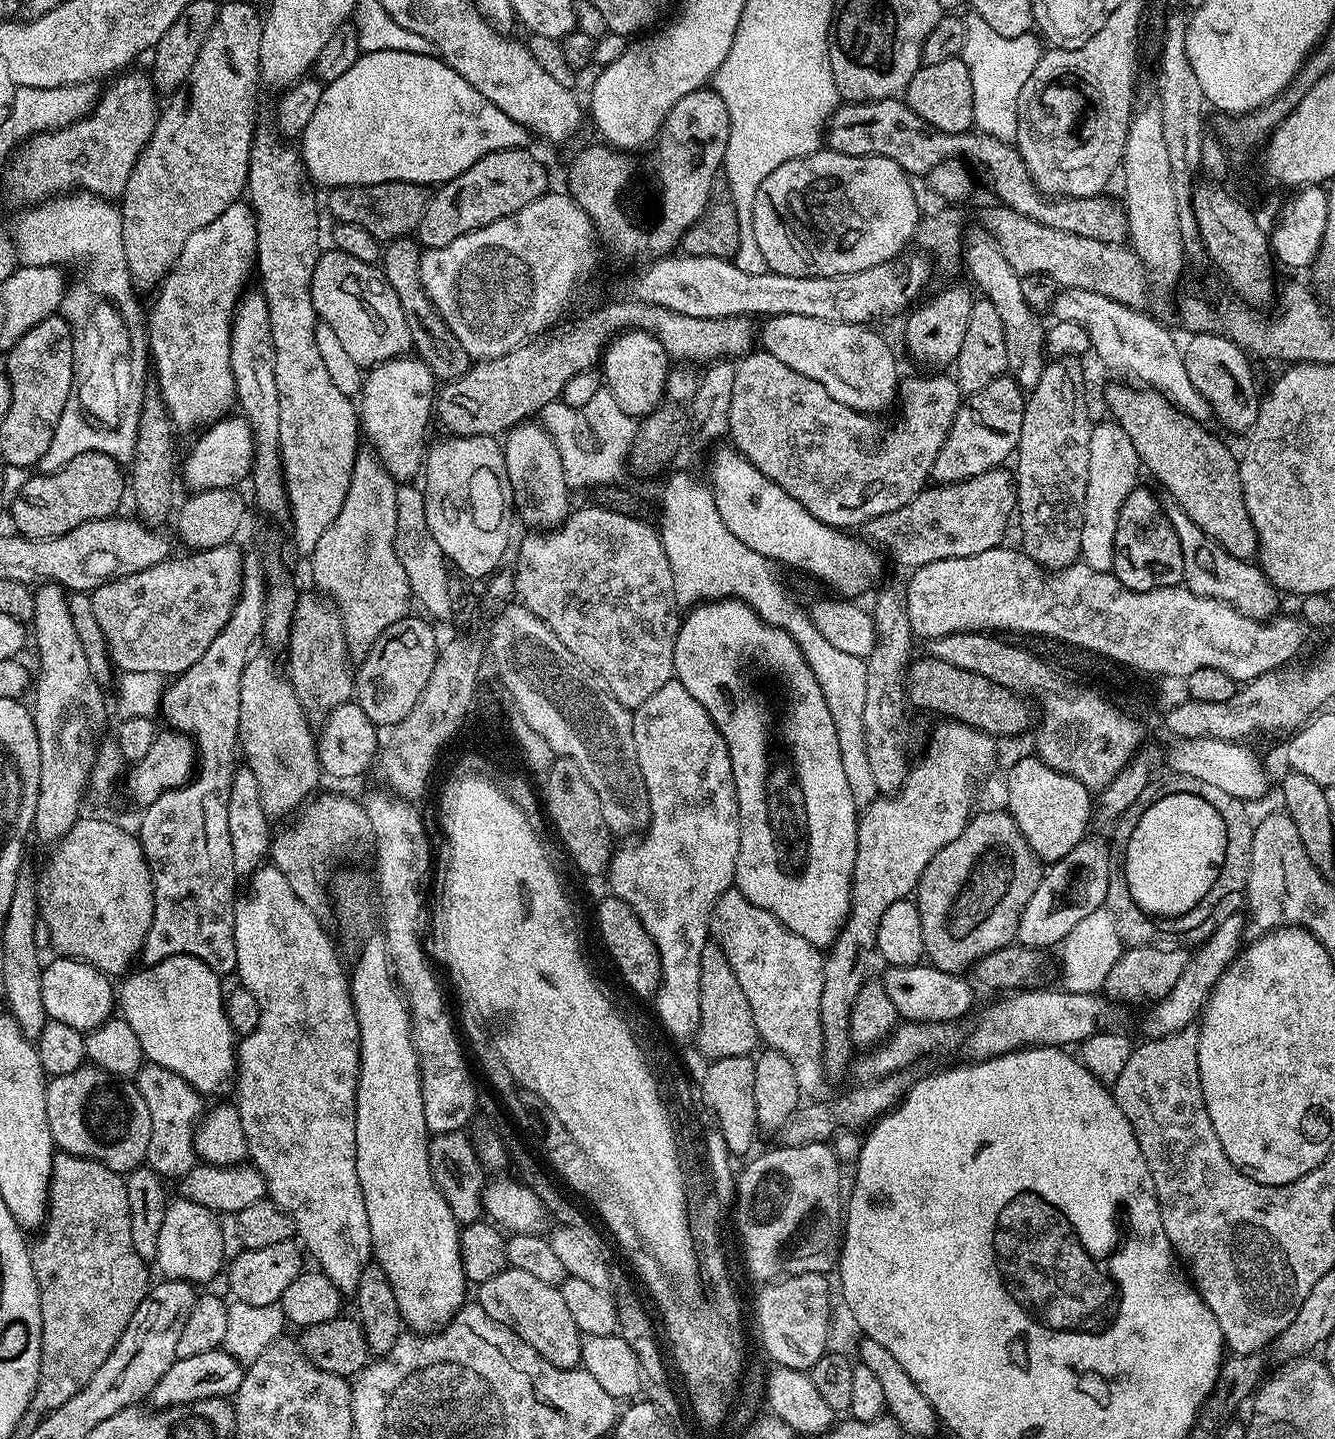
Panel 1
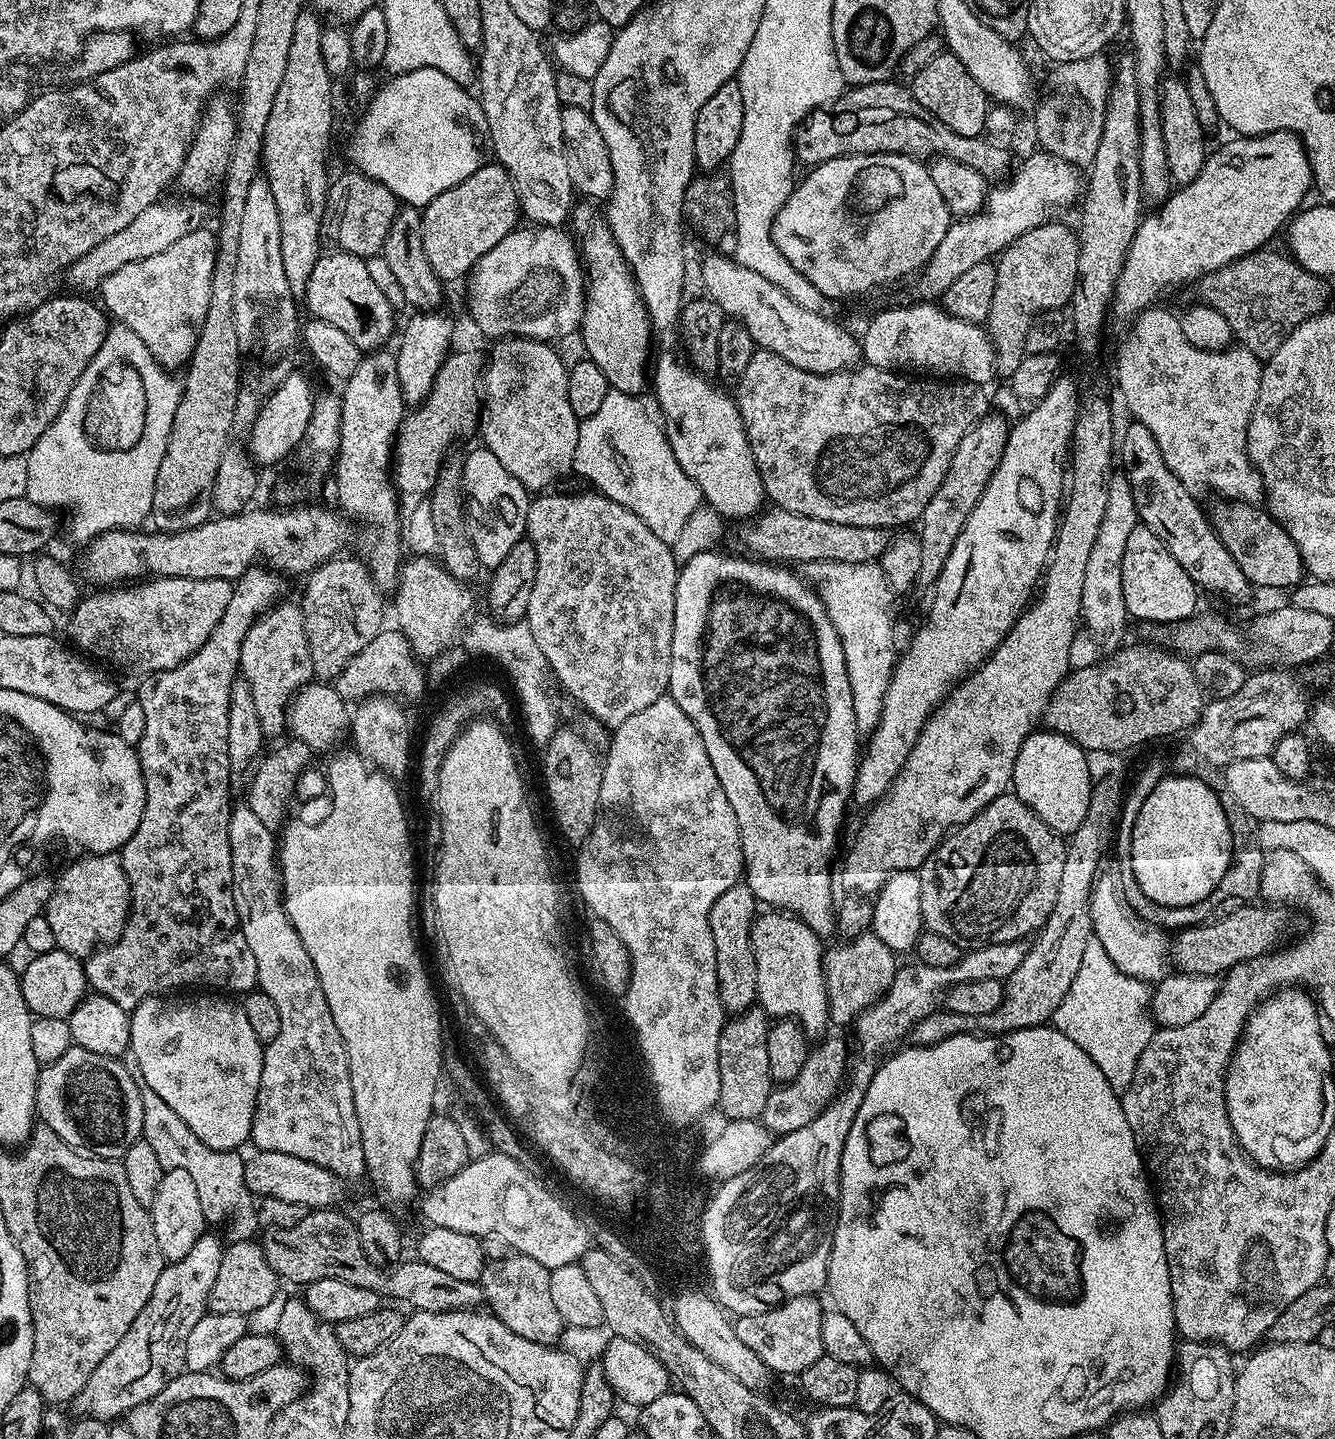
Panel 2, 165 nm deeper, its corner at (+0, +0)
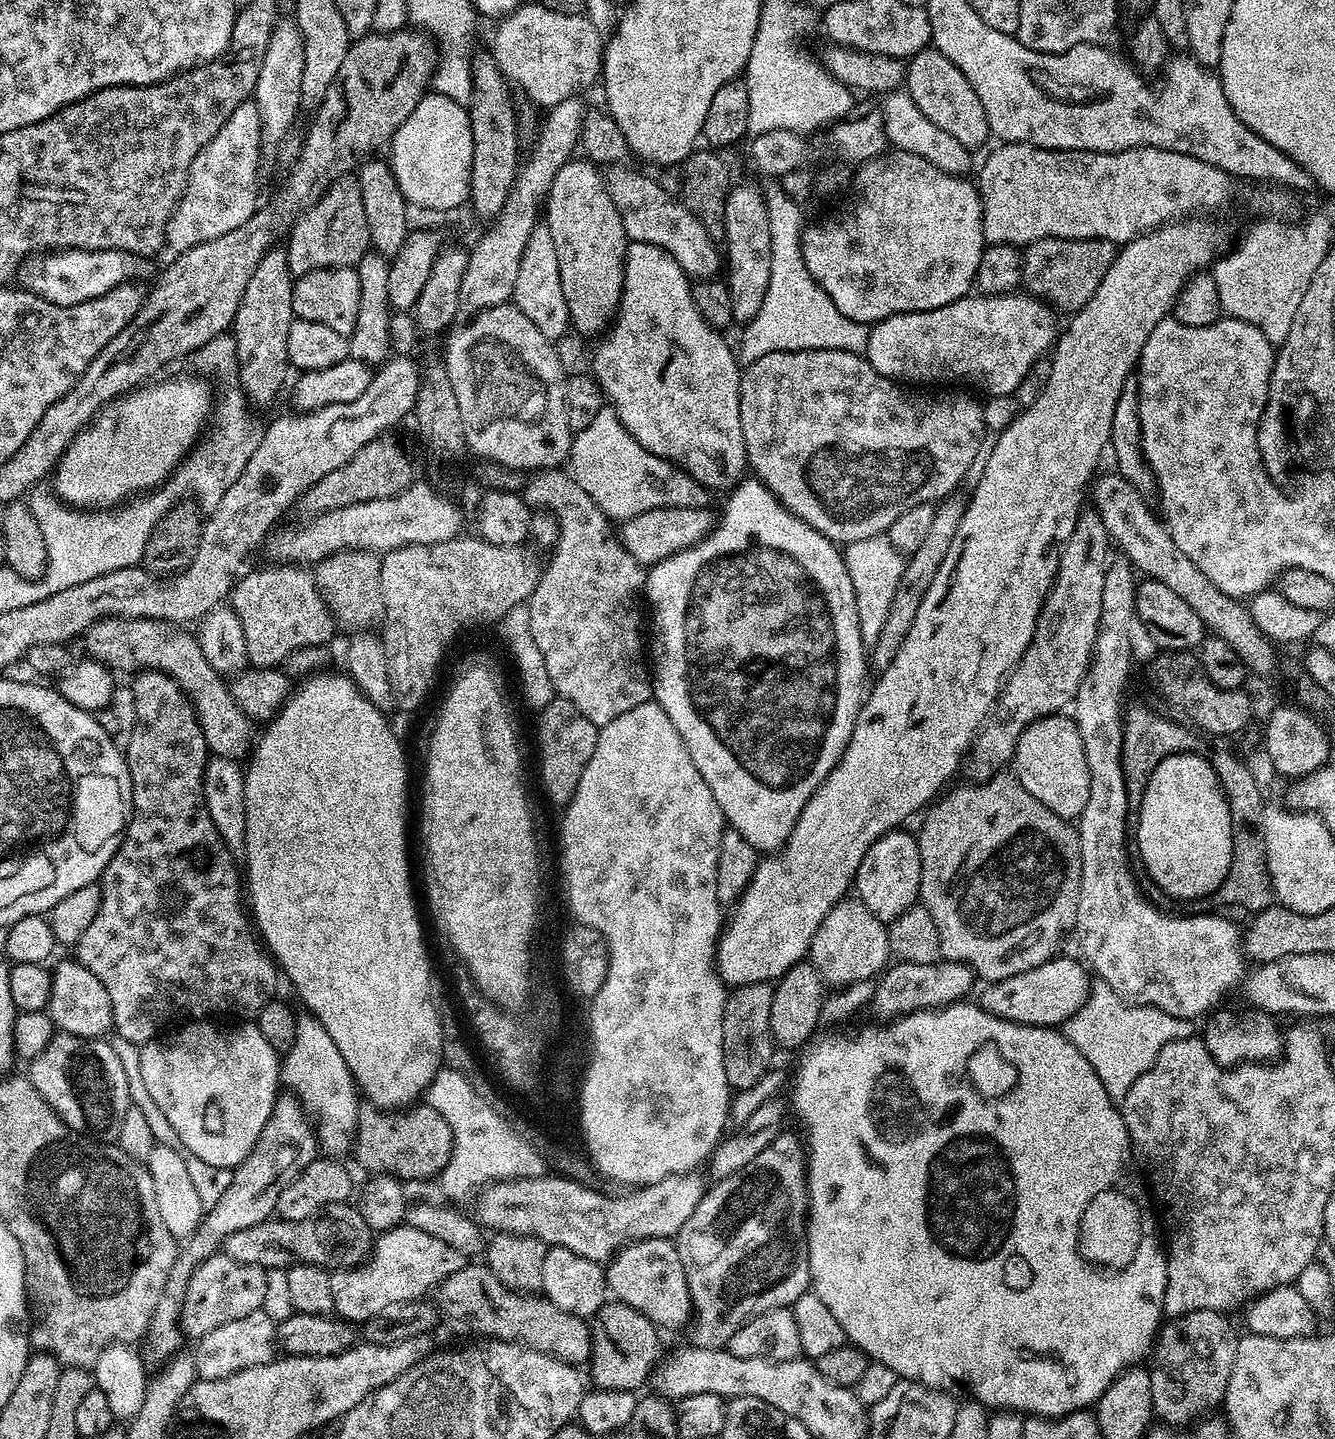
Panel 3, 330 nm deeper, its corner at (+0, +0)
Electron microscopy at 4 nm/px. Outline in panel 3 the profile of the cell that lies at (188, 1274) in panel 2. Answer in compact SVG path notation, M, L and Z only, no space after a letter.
M291 1094L277 1095L274 1110L270 1114L270 1118L266 1118L266 1126L262 1130L262 1134L258 1134L258 1142L254 1146L254 1150L250 1150L248 1157L238 1167L231 1169L233 1177L230 1186L223 1191L214 1207L205 1211L198 1230L194 1230L194 1234L183 1241L182 1247L177 1251L176 1261L170 1270L170 1278L166 1278L166 1290L162 1290L162 1298L158 1298L154 1318L148 1327L146 1337L148 1354L146 1352L146 1356L149 1361L152 1359L154 1363L163 1365L181 1351L180 1343L185 1343L186 1337L180 1327L180 1307L184 1301L186 1286L190 1282L190 1274L194 1274L196 1267L202 1262L206 1262L206 1258L217 1255L223 1249L226 1238L230 1238L230 1234L238 1234L238 1230L246 1230L249 1226L258 1226L263 1220L273 1219L282 1190L286 1190L286 1186L290 1186L290 1182L294 1182L294 1178L298 1178L298 1174L302 1174L302 1170L306 1170L306 1166L310 1166L310 1162L317 1159L317 1156L316 1129L308 1113L300 1104L300 1100Z

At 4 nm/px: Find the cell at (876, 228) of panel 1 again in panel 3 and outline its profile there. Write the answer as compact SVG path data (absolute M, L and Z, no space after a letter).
M899 150L881 154L875 160L867 161L861 168L864 169L857 176L855 173L854 176L854 184L856 180L856 232L850 225L835 224L832 220L826 221L825 224L809 223L804 230L802 256L806 258L806 270L810 270L814 282L818 282L818 286L822 286L822 290L826 290L830 302L834 302L834 306L838 306L838 310L842 310L842 314L846 314L846 318L854 318L854 322L862 322L871 326L894 314L938 310L938 306L946 306L950 302L961 300L962 297L969 295L976 283L978 262L986 247L979 187L973 181L971 184L968 178L951 176L938 170L938 166L930 166L930 162L926 162L926 158L918 158L914 154Z

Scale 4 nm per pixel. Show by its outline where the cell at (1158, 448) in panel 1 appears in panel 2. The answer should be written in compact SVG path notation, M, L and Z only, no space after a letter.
M1220 502L1220 505L1210 512L1210 519L1222 546L1230 550L1230 558L1234 558L1234 562L1242 566L1242 574L1246 574L1248 581L1257 589L1291 590L1305 579L1306 569L1302 554L1298 554L1294 538L1290 538L1283 524L1274 519L1271 512L1252 502Z

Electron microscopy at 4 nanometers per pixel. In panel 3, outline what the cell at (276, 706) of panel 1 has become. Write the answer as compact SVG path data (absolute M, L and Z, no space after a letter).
M279 562L271 566L273 568L260 568L257 572L245 571L230 593L230 607L236 611L242 622L242 631L246 633L248 663L253 668L280 668L285 658L298 649L327 644L333 639L331 636L338 632L338 625L332 619L332 611L316 584L316 577L307 567Z

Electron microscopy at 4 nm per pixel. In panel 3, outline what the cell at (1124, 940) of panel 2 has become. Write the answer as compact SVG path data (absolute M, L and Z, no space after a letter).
M1120 554L1109 563L1104 570L1104 581L1102 582L1102 614L1100 615L1100 629L1094 642L1092 651L1092 661L1086 670L1086 678L1082 678L1082 686L1078 686L1078 694L1074 701L1074 719L1078 726L1078 734L1082 734L1082 746L1086 750L1086 766L1090 770L1090 799L1086 802L1086 810L1082 810L1078 821L1078 831L1080 833L1080 849L1082 850L1082 878L1080 879L1080 889L1078 890L1078 906L1076 907L1076 923L1074 933L1080 939L1080 952L1083 963L1099 979L1110 986L1110 990L1117 992L1122 999L1130 1004L1145 1004L1158 1010L1166 1010L1166 1014L1196 1020L1205 1014L1211 1013L1213 1009L1221 1003L1220 1000L1232 987L1239 985L1246 975L1245 957L1242 955L1242 932L1236 929L1224 914L1207 914L1171 916L1168 910L1161 910L1156 907L1143 895L1137 884L1137 877L1134 875L1133 865L1126 854L1124 839L1126 838L1126 814L1128 813L1128 803L1126 802L1126 782L1122 778L1122 734L1124 733L1124 721L1122 719L1122 703L1120 699L1124 696L1124 687L1128 684L1128 675L1132 672L1132 636L1128 633L1128 627L1134 624L1134 613L1136 611L1136 585L1138 583L1137 573L1134 571L1131 562L1124 555Z

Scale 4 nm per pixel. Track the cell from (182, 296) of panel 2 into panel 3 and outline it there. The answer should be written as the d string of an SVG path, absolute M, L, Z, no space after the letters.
M62 248L25 260L22 265L22 284L27 291L46 298L46 302L54 302L54 306L74 306L140 278L136 276L146 275L148 264L145 257L122 250Z

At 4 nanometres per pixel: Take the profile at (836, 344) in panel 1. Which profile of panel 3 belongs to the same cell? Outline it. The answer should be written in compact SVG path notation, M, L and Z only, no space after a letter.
M613 162L607 165L603 173L604 184L608 187L610 198L622 218L629 241L637 244L653 244L670 254L682 270L696 280L707 280L715 277L722 268L722 252L717 241L710 238L706 226L686 210L660 184L659 179L647 176L636 168L627 168L624 162Z

